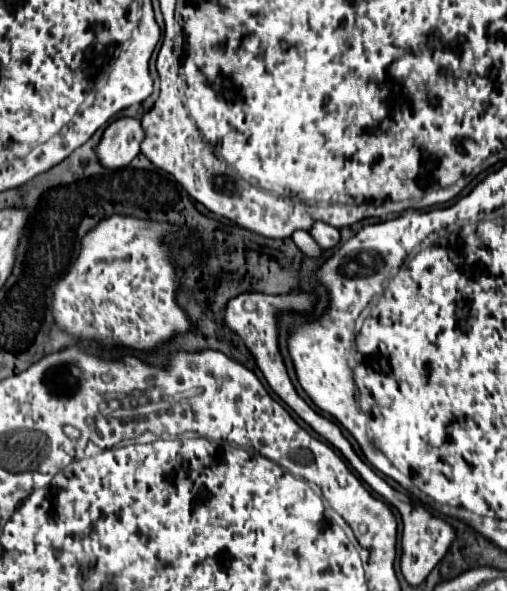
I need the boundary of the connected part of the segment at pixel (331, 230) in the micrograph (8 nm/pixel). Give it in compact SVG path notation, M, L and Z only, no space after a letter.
M316 222L316 224L310 228L310 236L312 236L312 238L318 242L318 246L324 248L324 250L336 246L338 240L340 240L338 228L328 226L326 222Z

